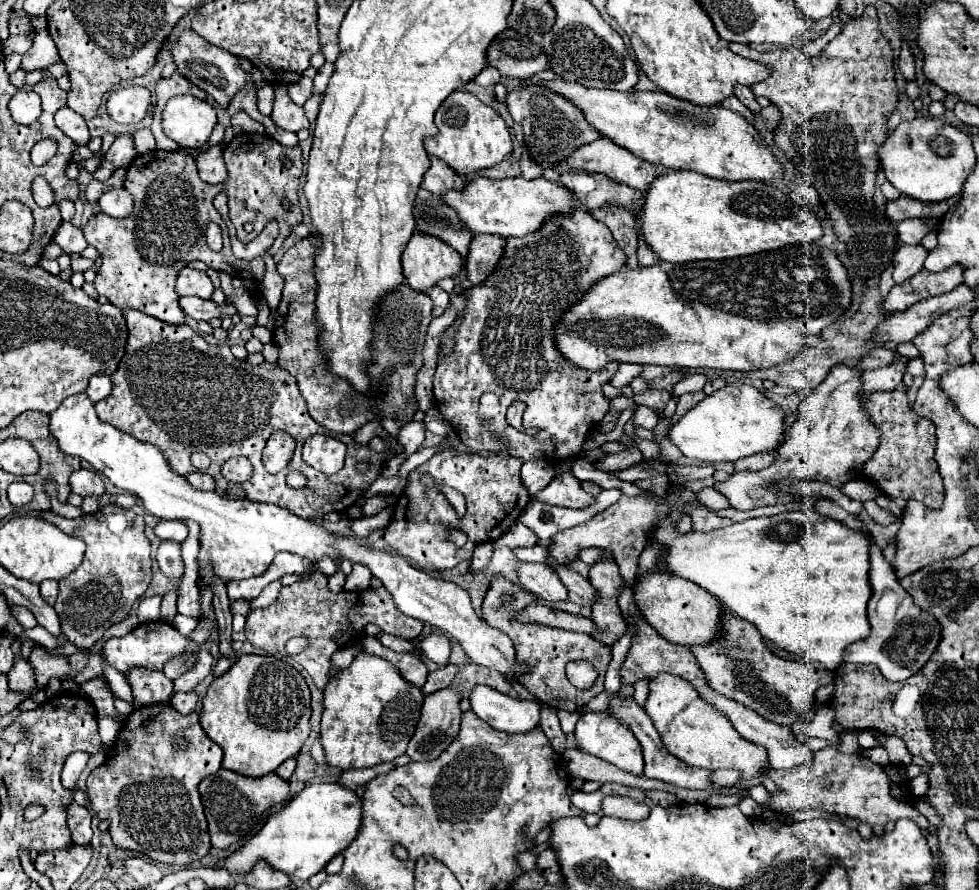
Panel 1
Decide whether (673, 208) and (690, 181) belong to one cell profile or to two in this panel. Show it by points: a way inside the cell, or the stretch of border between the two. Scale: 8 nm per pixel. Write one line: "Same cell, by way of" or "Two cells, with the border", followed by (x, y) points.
Same cell, by way of (685, 194)

